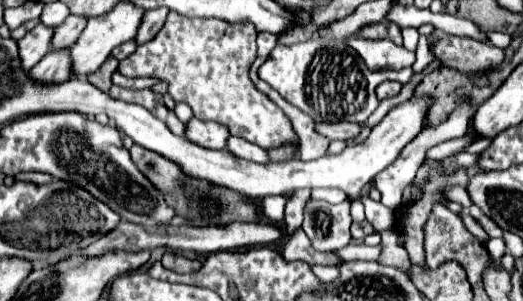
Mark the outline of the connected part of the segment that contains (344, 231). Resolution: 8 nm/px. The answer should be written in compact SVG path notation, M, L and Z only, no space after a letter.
M308 200L304 206L302 230L320 252L336 252L350 242L350 200L338 206Z

